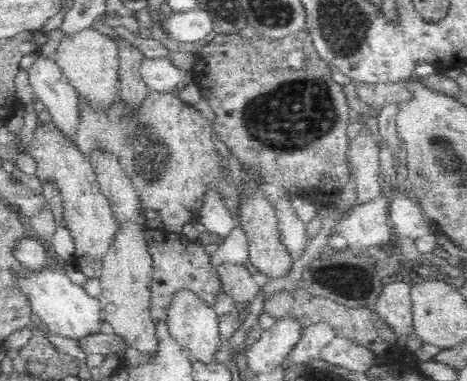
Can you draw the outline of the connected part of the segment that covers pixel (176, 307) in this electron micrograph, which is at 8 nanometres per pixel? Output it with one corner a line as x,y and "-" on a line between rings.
177,288
171,294
171,302
167,306
167,329
169,335
179,343
183,349
187,349
191,356
195,356
195,361
205,364
214,363
214,355
219,348
221,339
219,328
219,315
214,311
214,307
199,295
188,288

